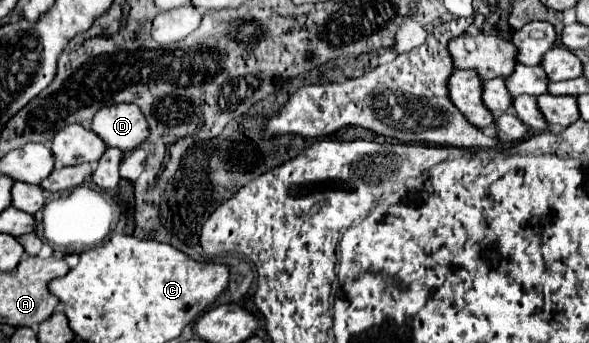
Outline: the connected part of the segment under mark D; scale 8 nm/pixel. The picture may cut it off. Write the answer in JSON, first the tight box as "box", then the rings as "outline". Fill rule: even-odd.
{"box":[91,103,149,153],"outline":[[[117,103],[99,109],[93,117],[91,131],[95,131],[107,147],[117,147],[123,153],[139,147],[149,135],[147,121],[133,103]]]}

